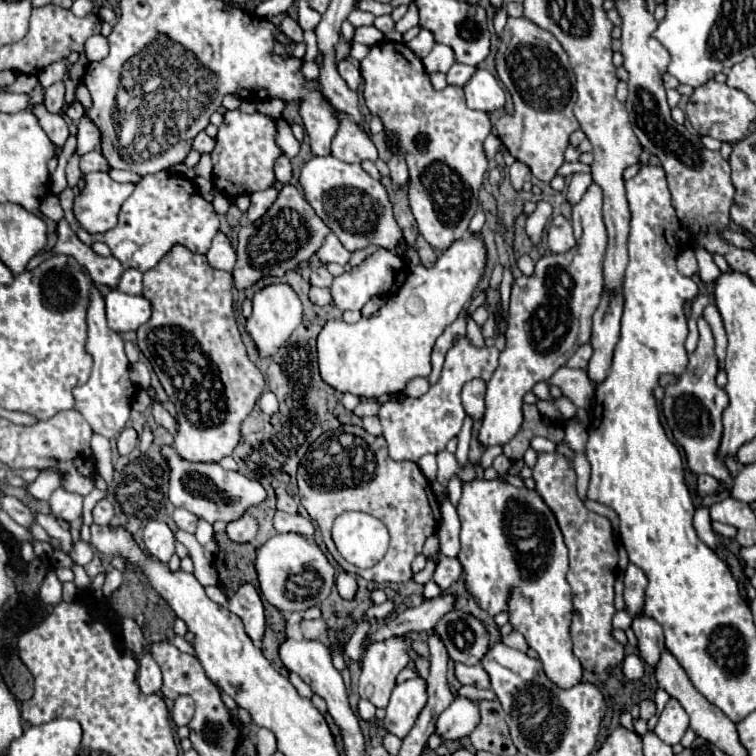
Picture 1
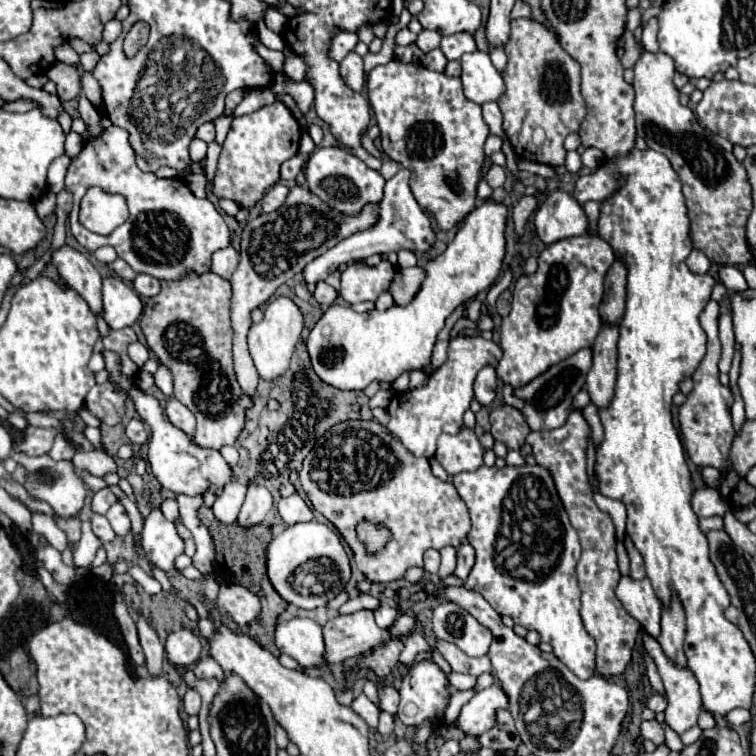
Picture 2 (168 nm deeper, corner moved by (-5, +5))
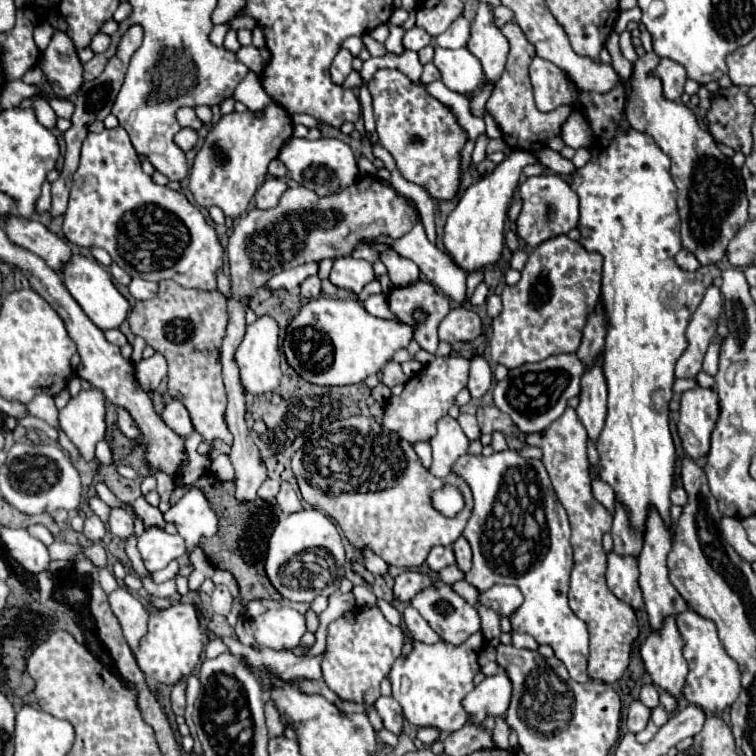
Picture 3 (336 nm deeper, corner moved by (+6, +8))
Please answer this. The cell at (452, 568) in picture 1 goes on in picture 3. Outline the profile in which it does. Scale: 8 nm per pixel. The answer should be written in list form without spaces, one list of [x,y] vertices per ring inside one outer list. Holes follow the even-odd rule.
[[[459,537],[453,543],[453,553],[455,553],[455,565],[465,573],[471,567],[471,547],[465,537]]]

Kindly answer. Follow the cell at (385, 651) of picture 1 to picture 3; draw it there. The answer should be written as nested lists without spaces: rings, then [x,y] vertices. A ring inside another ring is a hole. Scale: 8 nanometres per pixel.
[[[379,697],[375,701],[375,709],[379,711],[379,717],[383,719],[385,729],[399,735],[403,729],[403,711],[401,705],[393,697]]]

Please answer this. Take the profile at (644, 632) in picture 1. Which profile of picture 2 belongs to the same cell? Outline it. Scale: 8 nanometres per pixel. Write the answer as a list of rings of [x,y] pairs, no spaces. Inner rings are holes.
[[[622,576],[616,588],[616,596],[624,604],[626,612],[636,618],[650,636],[660,634],[662,602],[654,594],[654,588],[648,578],[634,580],[630,576]]]

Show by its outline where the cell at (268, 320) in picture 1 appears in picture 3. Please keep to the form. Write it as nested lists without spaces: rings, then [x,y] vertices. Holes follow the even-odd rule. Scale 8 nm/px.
[[[263,315],[259,317],[253,325],[247,325],[247,333],[235,353],[235,361],[239,365],[241,371],[241,383],[245,387],[245,391],[253,393],[253,395],[261,395],[261,393],[269,393],[275,391],[279,387],[279,379],[281,379],[281,367],[279,367],[279,325],[271,315]]]

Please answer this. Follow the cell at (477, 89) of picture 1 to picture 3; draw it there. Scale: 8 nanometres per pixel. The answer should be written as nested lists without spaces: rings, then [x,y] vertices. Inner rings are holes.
[[[435,47],[433,63],[441,71],[441,81],[455,93],[475,93],[485,83],[481,61],[467,49]]]

